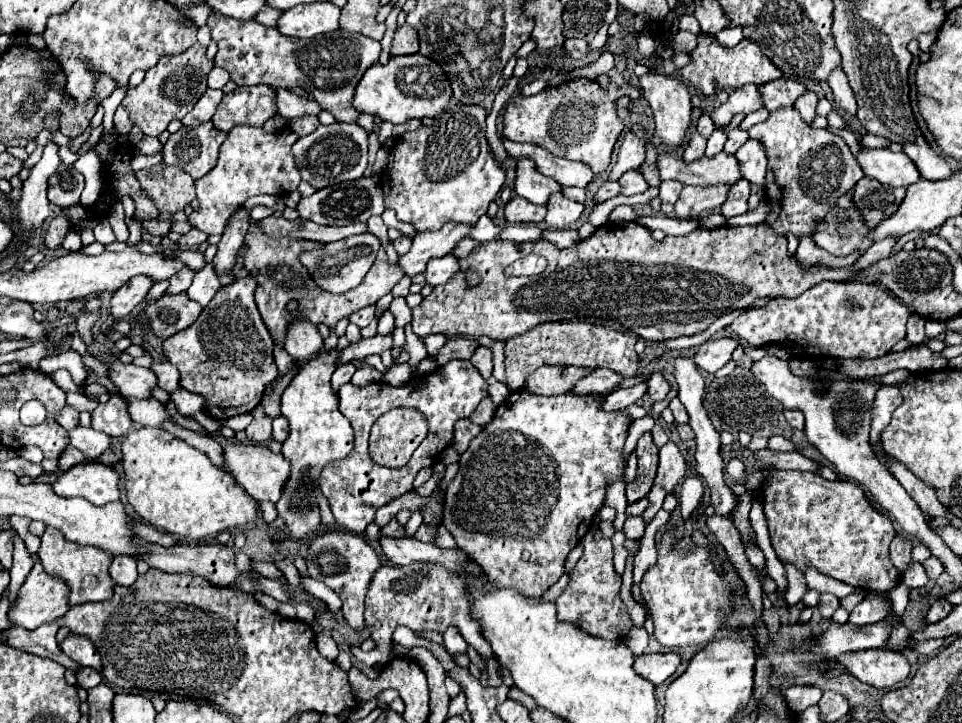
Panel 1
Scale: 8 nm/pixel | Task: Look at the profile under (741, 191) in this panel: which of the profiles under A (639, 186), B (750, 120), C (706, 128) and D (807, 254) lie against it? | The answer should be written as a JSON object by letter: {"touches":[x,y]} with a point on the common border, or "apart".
{"A":"apart","B":"apart","C":"apart","D":"apart"}

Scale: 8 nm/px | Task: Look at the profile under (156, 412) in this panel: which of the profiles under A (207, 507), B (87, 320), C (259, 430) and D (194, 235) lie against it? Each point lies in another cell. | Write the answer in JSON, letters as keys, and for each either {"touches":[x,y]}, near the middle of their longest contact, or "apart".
{"A":{"touches":[151,426]},"B":"apart","C":"apart","D":"apart"}

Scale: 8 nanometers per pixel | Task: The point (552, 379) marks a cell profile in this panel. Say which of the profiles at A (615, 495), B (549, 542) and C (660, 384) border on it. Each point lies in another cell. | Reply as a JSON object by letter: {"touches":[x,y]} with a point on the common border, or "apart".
{"A":"apart","B":{"touches":[545,394]},"C":"apart"}

